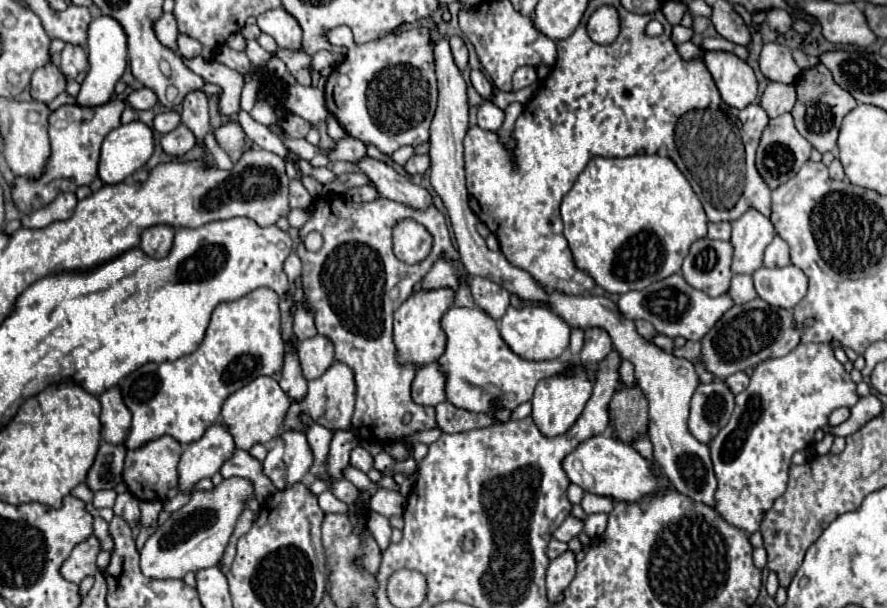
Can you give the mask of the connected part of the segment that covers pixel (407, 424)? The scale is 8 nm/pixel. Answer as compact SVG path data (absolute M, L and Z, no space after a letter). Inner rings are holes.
M321 196L313 202L311 220L301 228L301 236L309 234L311 230L321 232L325 242L319 252L307 252L303 246L297 248L297 254L303 262L303 282L307 290L307 304L315 312L315 326L319 334L333 342L335 360L345 362L353 368L355 384L357 384L357 392L355 392L357 404L355 404L355 414L353 414L353 426L357 434L365 440L381 440L381 436L385 436L385 440L401 440L401 438L409 438L415 432L437 428L435 408L415 404L411 400L411 382L417 374L417 366L401 364L397 360L397 348L393 342L393 312L405 300L405 296L413 292L415 284L419 284L421 278L429 272L429 266L433 264L433 258L437 258L437 254L445 252L449 254L449 260L457 258L457 252L449 240L445 216L435 206L431 206L427 212L417 212L417 210L409 210L409 206L401 206L399 202L385 200L385 198L355 204L349 198ZM399 220L415 220L417 224L425 226L427 232L433 236L433 248L425 260L417 264L405 264L399 258L395 258L393 228L397 226Z

